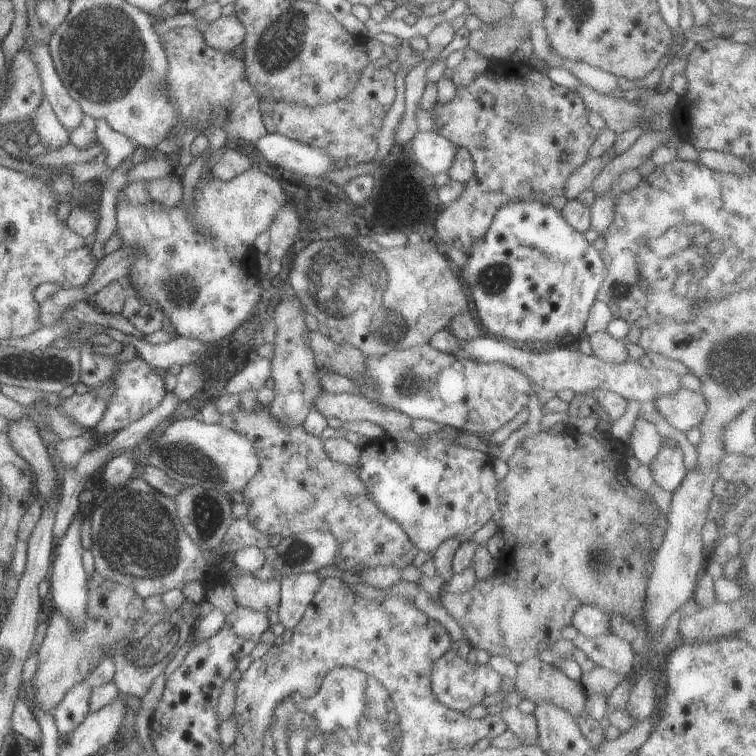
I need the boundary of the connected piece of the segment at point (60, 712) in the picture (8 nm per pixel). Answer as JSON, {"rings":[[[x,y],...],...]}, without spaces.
{"rings":[[[85,680],[75,684],[50,713],[58,735],[73,731],[89,714],[90,689]]]}

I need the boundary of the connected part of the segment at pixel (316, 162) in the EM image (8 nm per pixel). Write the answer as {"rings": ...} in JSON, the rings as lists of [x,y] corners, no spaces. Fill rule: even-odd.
{"rings":[[[266,133],[252,144],[261,158],[280,172],[287,171],[299,177],[307,177],[338,170],[334,161],[317,146],[299,143],[277,133]]]}

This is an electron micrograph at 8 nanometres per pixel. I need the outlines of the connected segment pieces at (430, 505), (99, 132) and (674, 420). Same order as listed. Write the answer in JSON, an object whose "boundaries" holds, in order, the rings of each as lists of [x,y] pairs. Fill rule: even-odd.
{"boundaries":[[[[443,427],[443,430],[439,434],[420,436],[427,440],[427,449],[407,442],[393,442],[393,436],[389,435],[371,439],[361,449],[359,463],[355,466],[356,476],[374,504],[401,526],[411,544],[427,554],[436,550],[445,540],[453,538],[457,543],[462,543],[471,539],[475,532],[495,518],[498,508],[498,481],[493,476],[491,458],[483,452],[457,446],[454,440],[462,433],[450,427]]],[[[101,118],[93,119],[95,130],[93,136],[106,152],[104,165],[112,171],[117,168],[123,159],[126,159],[134,151],[133,143],[126,137],[114,132],[105,120]]],[[[680,386],[669,395],[656,397],[653,405],[670,427],[685,434],[701,423],[707,402],[699,392],[685,390]]]]}

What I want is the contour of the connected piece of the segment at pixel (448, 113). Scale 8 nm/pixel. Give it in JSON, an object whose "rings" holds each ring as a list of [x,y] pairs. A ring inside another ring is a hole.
{"rings":[[[496,60],[471,83],[457,84],[455,97],[449,104],[434,103],[429,112],[435,128],[449,141],[467,150],[474,170],[473,176],[463,184],[462,194],[445,206],[431,226],[433,240],[469,255],[472,245],[487,232],[495,214],[503,206],[520,199],[549,205],[551,198],[564,196],[565,182],[583,165],[588,149],[598,135],[597,130],[587,123],[589,112],[574,94],[577,88],[582,87],[586,86],[571,75],[564,65],[551,67],[546,73],[539,74],[520,62]],[[481,94],[490,94],[491,104],[479,104]]]}

